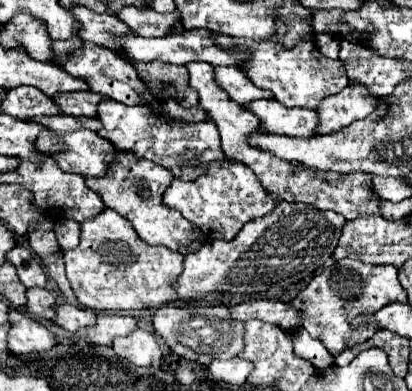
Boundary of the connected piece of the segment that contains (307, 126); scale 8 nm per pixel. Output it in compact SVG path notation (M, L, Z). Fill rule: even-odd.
M256 99L244 103L244 109L258 117L264 133L312 137L312 129L316 129L316 113L312 109L288 109L276 99Z

